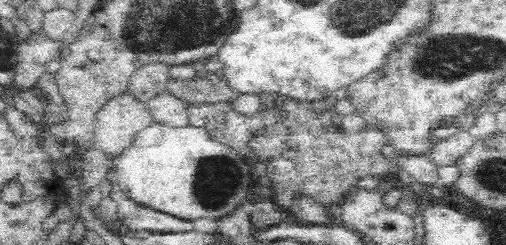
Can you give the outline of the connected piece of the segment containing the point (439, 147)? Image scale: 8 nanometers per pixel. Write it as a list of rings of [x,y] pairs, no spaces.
[[[460,131],[450,137],[438,140],[430,158],[437,167],[457,166],[459,160],[469,153],[474,141],[467,131]]]

